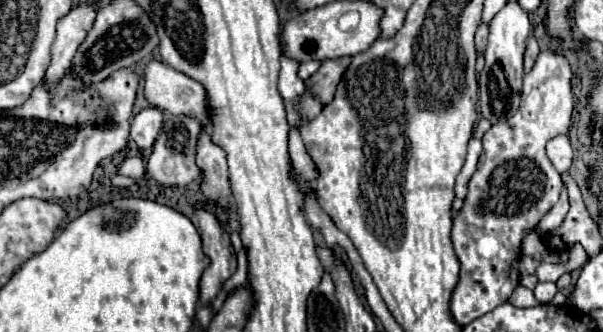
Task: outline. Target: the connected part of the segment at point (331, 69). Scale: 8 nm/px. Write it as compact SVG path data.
M338 57L334 61L326 61L322 63L322 67L306 81L308 87L314 87L320 103L330 103L334 93L336 93L336 87L344 75L344 71L348 69L352 57Z

